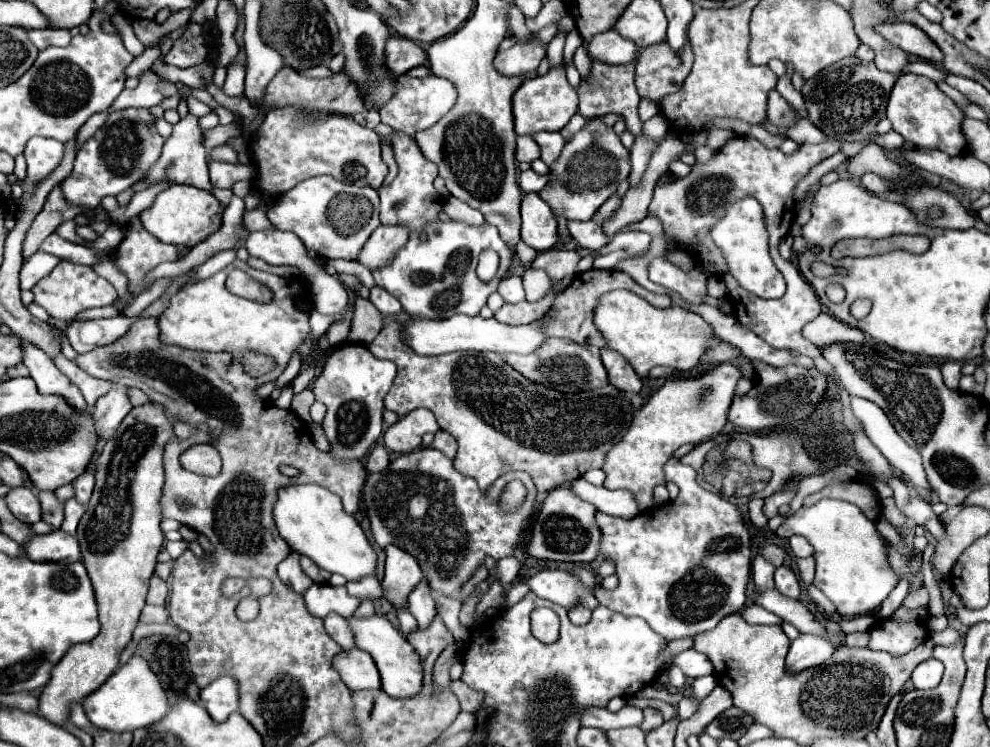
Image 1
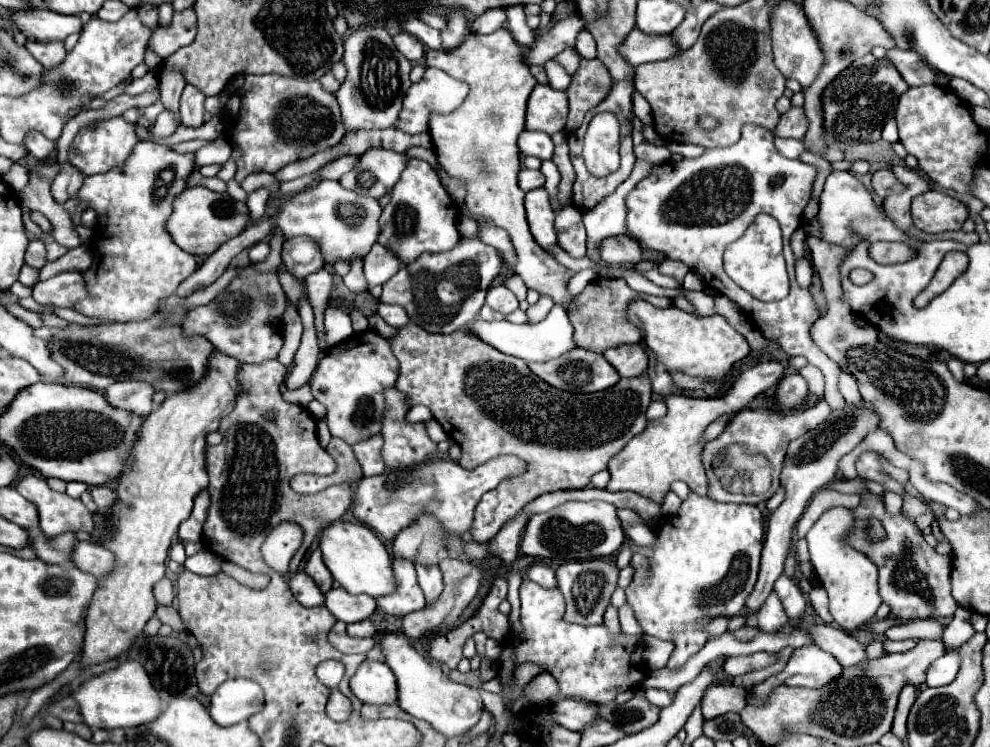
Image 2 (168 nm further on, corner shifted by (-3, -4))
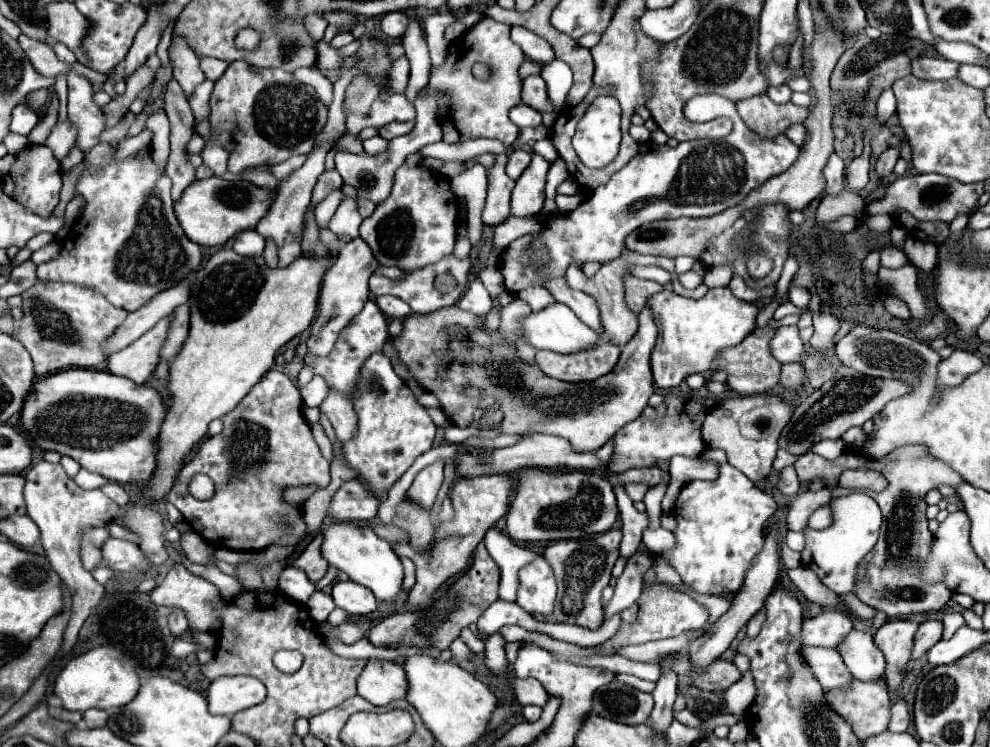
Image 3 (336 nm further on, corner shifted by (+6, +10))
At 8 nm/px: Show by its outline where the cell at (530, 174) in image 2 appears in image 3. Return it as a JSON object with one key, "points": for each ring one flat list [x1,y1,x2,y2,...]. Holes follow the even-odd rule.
{"points":[[517,149,509,155,509,161,507,161,507,175,511,179,517,179,527,167,529,167,529,161,531,161,531,153,529,151,523,151,523,149]]}

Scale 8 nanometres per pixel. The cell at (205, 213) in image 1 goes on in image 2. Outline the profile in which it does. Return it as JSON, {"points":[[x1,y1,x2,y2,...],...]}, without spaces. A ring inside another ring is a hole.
{"points":[[202,185,186,189,174,201,174,215,170,217,170,235,184,251,192,255,212,255,226,239,240,235,250,223,248,207,244,201,232,199,228,193,214,193]]}

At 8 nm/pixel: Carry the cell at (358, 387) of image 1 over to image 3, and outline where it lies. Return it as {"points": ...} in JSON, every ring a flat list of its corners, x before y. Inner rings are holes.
{"points":[[367,301,365,307,361,309,361,313,357,313,357,317,353,317,353,323,349,323,339,333,333,351,325,357,317,357,313,353,307,353,305,367,313,369,313,375,321,375,331,389,345,393,345,397,349,397,349,401,353,401,353,397,357,397,357,375,361,371,361,365,367,361,369,355,383,351,387,337,389,337,389,331,387,331,385,315,377,309,377,305,373,301]]}

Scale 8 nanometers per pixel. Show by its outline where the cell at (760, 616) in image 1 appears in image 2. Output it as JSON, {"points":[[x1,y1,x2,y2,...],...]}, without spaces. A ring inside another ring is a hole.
{"points":[[716,617,716,619,712,619,712,621,704,627,704,633,712,639,712,637,722,635,722,633,726,631,726,627,728,627,728,619,726,619,726,617]]}

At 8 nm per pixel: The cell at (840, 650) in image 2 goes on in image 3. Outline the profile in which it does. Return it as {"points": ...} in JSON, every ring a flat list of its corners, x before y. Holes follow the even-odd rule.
{"points":[[853,629,841,645,837,645,847,669,853,677,861,681,875,681,885,675,885,659,883,653,873,643,873,635]]}

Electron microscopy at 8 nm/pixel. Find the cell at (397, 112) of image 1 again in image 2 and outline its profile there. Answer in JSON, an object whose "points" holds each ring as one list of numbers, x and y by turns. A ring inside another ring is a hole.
{"points":[[426,67,424,71,424,77,414,83,410,89,408,89,408,95,404,99,404,107,402,107,402,115,400,115,400,121,398,121,398,127,406,133,422,133,428,129,428,119,430,119,430,111,438,111,438,113,446,113,446,111,452,111,454,107,458,107,468,95,468,85,458,81,458,79,452,79,450,75,446,75,444,71,436,69,436,67]]}

